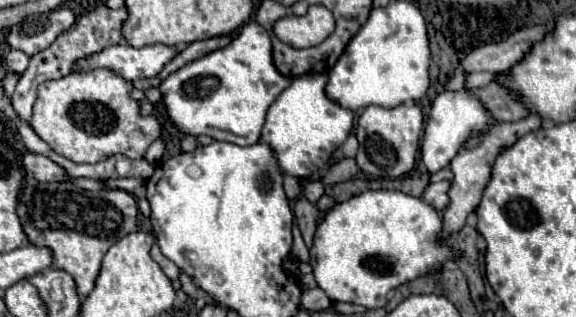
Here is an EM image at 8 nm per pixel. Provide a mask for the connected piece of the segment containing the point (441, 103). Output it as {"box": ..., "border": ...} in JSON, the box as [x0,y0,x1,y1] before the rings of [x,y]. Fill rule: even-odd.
{"box":[420,87,490,175],"border":[[[464,87],[462,91],[444,91],[440,93],[430,107],[430,117],[424,127],[424,137],[420,145],[420,159],[426,165],[428,173],[434,175],[442,167],[446,167],[456,151],[460,149],[460,143],[468,139],[474,133],[484,133],[490,123],[490,115],[484,111],[482,103],[470,95],[470,89]]]}

